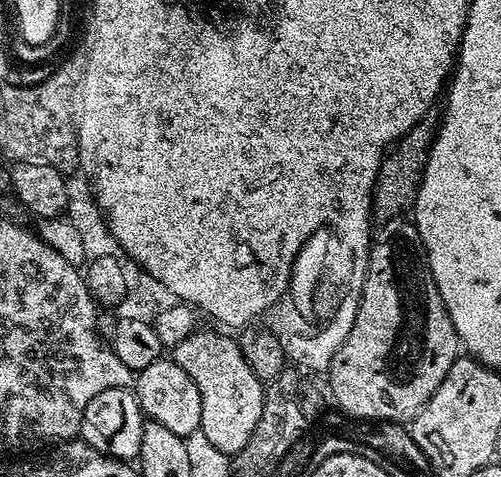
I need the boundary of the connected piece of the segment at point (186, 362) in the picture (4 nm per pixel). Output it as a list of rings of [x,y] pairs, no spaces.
[[[196,330],[180,340],[173,350],[173,358],[193,382],[201,394],[200,429],[227,457],[242,450],[245,442],[257,430],[263,409],[264,381],[250,368],[245,355],[239,349],[238,339],[222,336],[219,332]]]

